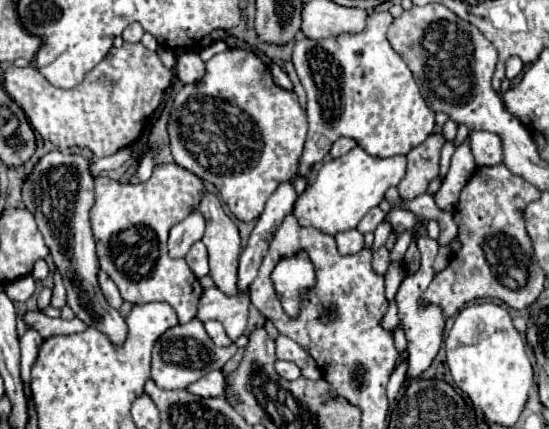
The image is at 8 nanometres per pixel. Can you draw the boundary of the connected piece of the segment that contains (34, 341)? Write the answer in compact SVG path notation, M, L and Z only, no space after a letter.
M26 330L26 334L20 338L20 346L22 346L22 380L24 380L24 392L26 396L30 396L28 392L28 382L30 382L30 370L32 364L38 358L38 350L42 346L42 338L36 330Z

